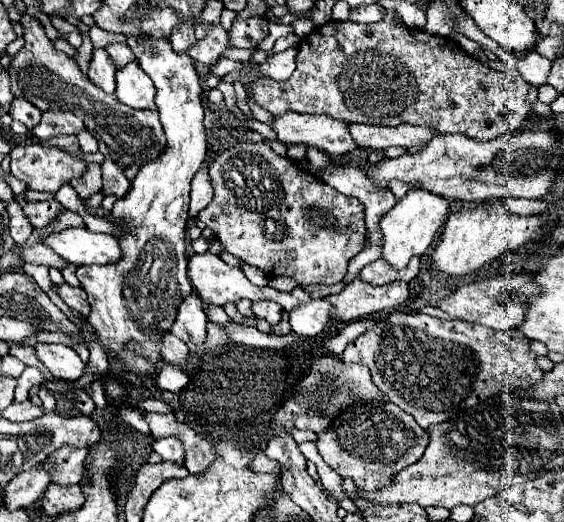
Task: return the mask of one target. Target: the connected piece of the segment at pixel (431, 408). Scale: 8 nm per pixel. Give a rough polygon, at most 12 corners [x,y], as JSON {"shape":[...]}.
{"shape":[[391,313],[341,359],[423,429],[543,379],[529,339]]}

